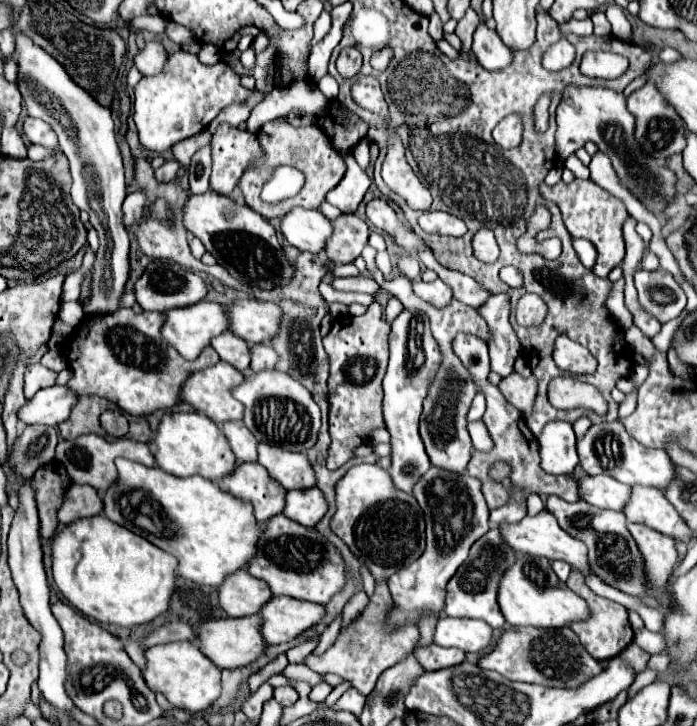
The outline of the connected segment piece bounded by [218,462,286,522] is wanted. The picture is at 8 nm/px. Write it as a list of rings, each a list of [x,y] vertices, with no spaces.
[[[258,462],[238,464],[236,472],[218,480],[218,486],[236,498],[252,502],[258,522],[270,520],[286,506],[286,488],[270,478],[268,470]]]

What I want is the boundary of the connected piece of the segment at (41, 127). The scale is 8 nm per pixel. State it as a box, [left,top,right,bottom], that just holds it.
[24,118,58,148]

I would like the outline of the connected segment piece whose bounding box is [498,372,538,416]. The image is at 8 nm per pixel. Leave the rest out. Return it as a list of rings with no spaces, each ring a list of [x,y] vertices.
[[[514,372],[514,374],[510,374],[506,380],[502,380],[502,382],[498,384],[498,388],[500,388],[500,392],[504,394],[504,398],[506,398],[512,406],[516,406],[524,416],[530,414],[530,408],[532,408],[534,396],[536,396],[536,388],[538,388],[534,376],[522,378],[522,376],[518,376],[518,374]]]

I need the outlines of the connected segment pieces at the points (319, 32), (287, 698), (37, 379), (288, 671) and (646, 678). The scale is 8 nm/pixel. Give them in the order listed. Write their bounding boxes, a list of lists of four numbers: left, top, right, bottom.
[[312,12,332,44],[274,686,298,706],[24,364,56,400],[282,664,323,688],[627,669,657,697]]

